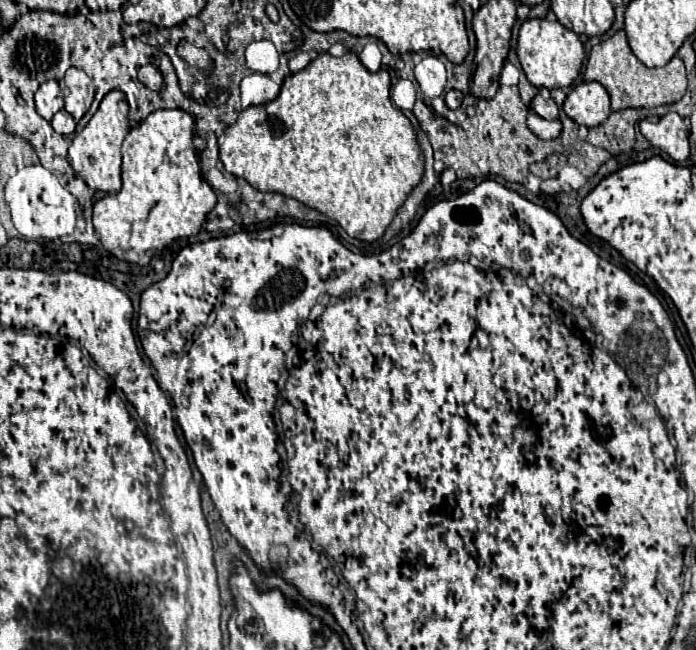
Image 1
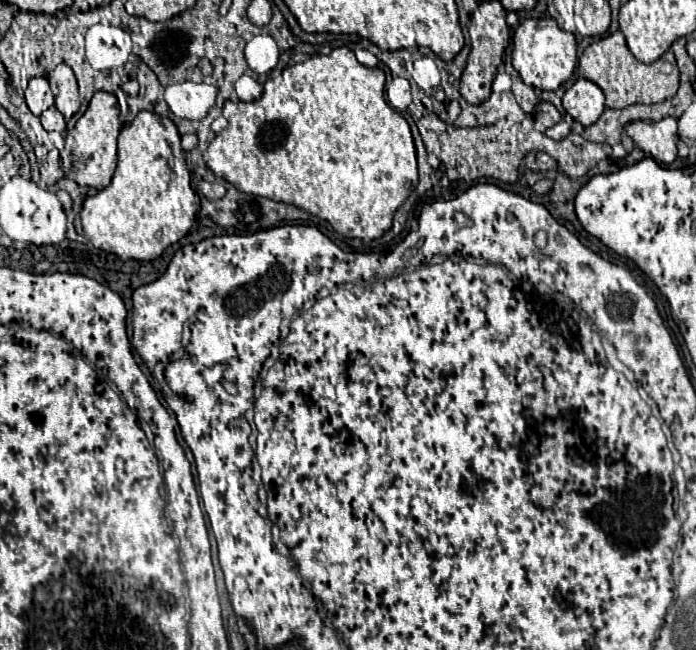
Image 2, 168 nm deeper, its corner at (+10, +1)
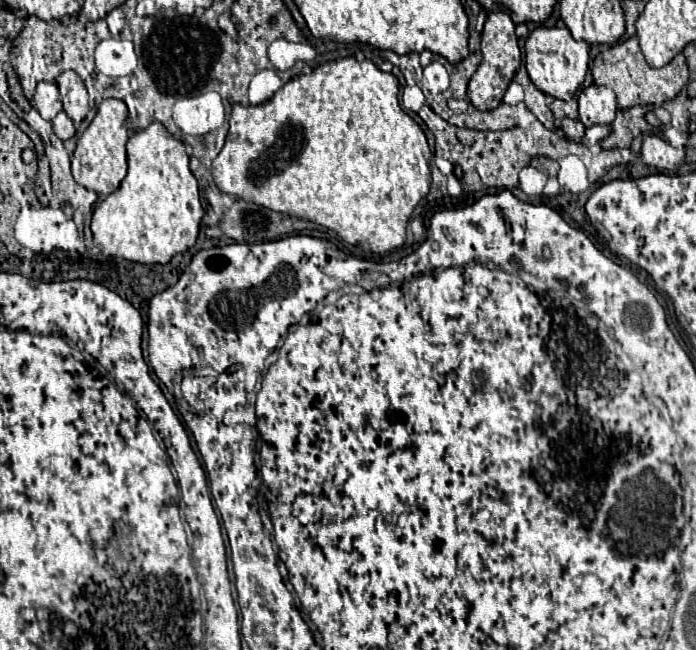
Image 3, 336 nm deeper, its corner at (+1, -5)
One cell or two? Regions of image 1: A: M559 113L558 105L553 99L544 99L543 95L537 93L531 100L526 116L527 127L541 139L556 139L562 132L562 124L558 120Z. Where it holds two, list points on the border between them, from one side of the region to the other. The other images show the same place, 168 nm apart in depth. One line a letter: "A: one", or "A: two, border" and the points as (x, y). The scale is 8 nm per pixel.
A: two, border (529, 109), (543, 118), (557, 119)

